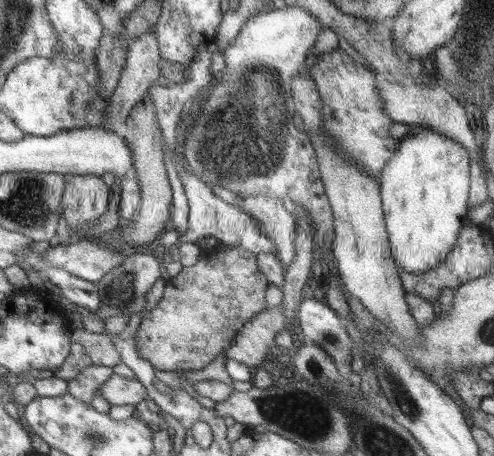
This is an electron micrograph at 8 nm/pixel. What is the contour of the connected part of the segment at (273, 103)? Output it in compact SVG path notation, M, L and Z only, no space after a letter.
M295 6L275 8L275 10L271 10L271 12L259 12L259 14L251 16L251 18L247 18L245 24L241 26L241 30L237 32L233 44L227 46L227 48L223 50L225 68L223 68L223 74L221 74L221 84L219 84L219 86L217 86L217 84L209 86L209 88L207 88L207 94L205 94L207 98L203 96L203 98L199 100L199 108L197 108L197 112L195 112L193 116L189 116L189 118L191 118L191 120L189 120L189 126L187 126L185 132L181 134L181 154L183 154L183 160L187 162L191 174L193 174L197 180L201 180L205 186L217 184L217 186L221 186L221 188L225 188L225 190L229 190L229 192L235 192L235 194L243 194L243 192L247 192L247 194L251 194L251 196L259 196L259 194L269 194L269 192L271 192L273 196L285 200L287 204L295 204L295 202L301 204L301 208L307 210L307 214L309 214L309 218L311 218L311 222L313 222L313 242L315 242L315 252L317 252L317 258L321 260L323 256L319 256L319 254L321 254L321 252L331 252L331 248L333 248L335 218L333 218L333 210L331 210L331 204L329 204L329 198L327 198L327 194L325 194L325 186L323 186L323 180L321 180L321 172L319 172L319 164L317 164L317 156L315 156L315 146L311 146L307 134L299 132L299 130L291 124L291 116L295 116L293 86L291 86L291 84L293 84L293 76L295 76L293 72L295 72L299 66L305 64L307 50L315 44L317 34L321 32L319 28L321 28L321 24L319 24L319 22L317 22L309 12L305 12L305 10L301 10L301 8L295 8Z

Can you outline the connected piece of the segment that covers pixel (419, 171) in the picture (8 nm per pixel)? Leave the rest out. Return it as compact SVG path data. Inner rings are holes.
M413 126L415 134L409 134L407 138L397 140L397 152L389 158L389 164L379 174L379 190L381 190L381 202L383 202L383 214L385 214L385 228L389 232L391 242L391 258L399 268L411 274L427 272L437 268L447 254L457 244L457 238L461 234L463 224L467 222L467 184L469 184L469 150L459 146L447 136L441 136L439 132Z

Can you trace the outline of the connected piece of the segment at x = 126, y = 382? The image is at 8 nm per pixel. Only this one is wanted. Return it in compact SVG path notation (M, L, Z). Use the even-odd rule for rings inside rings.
M117 374L99 386L99 396L109 406L137 406L141 400L147 400L147 392L137 378L121 378Z

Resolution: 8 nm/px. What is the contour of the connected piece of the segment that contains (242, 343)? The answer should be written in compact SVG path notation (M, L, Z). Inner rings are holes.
M283 302L275 308L267 308L263 314L247 322L231 346L225 350L227 360L239 362L247 368L261 368L267 362L267 348L279 344L285 328Z

